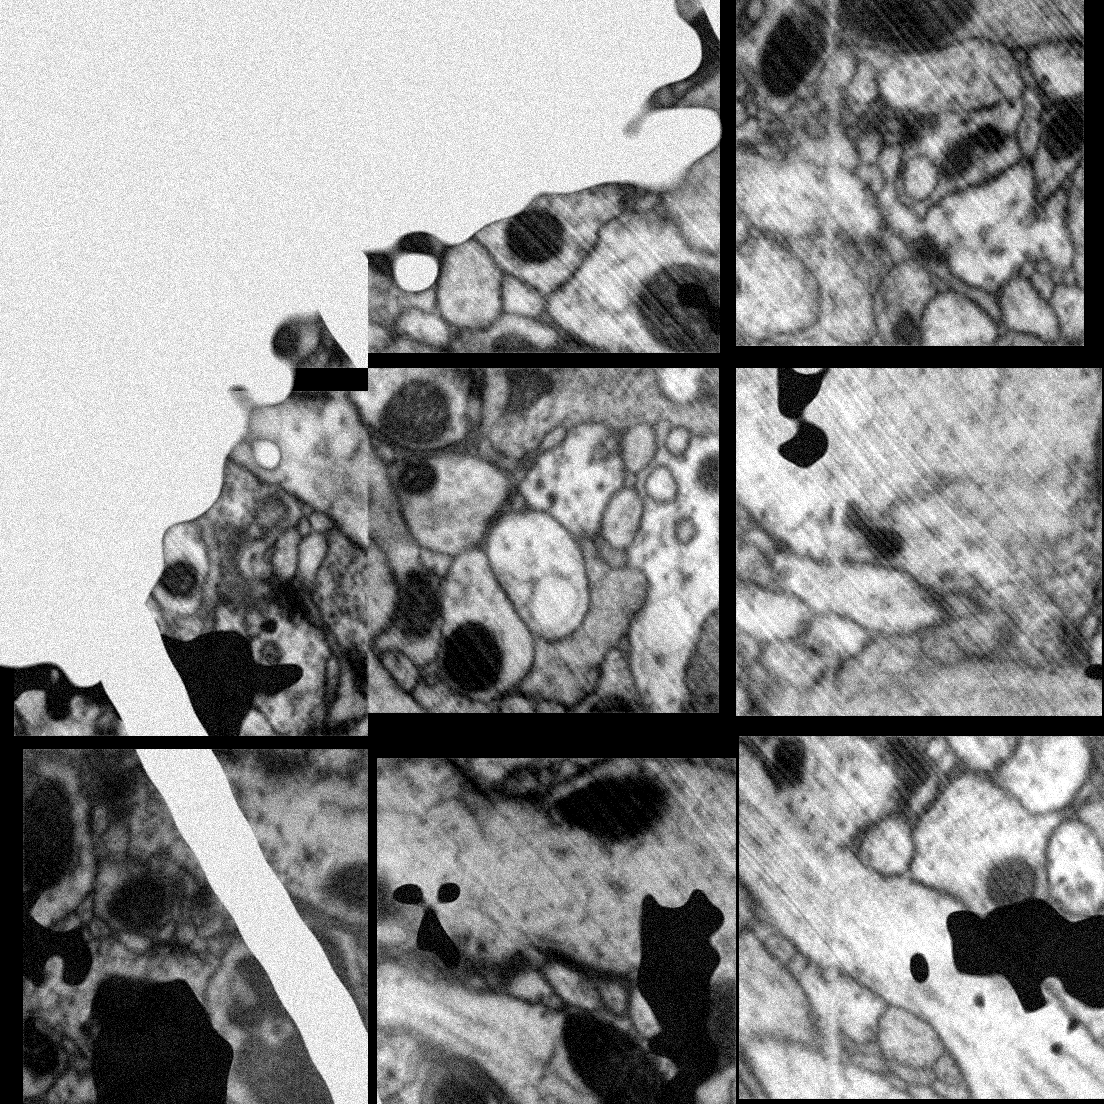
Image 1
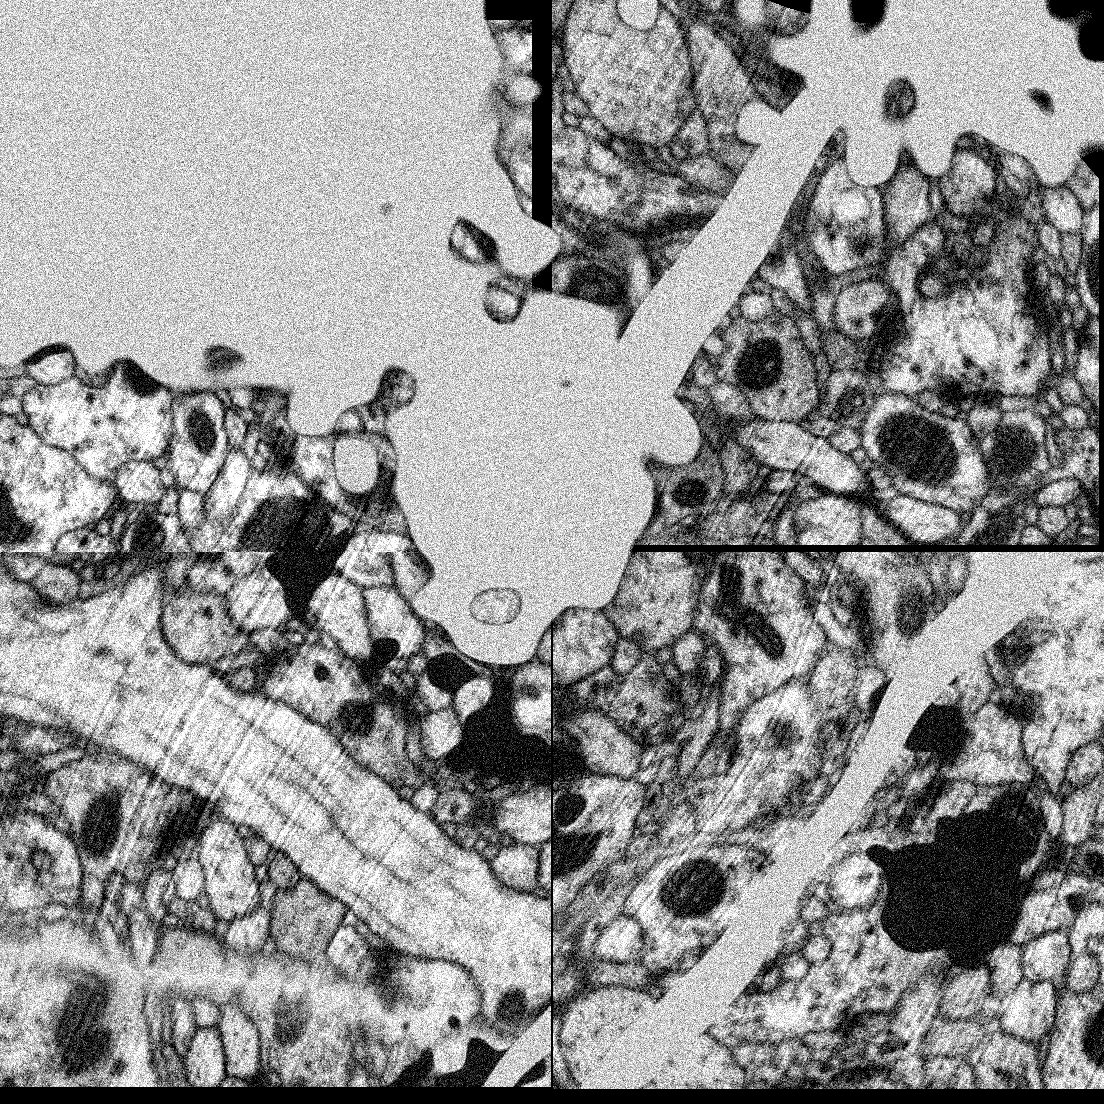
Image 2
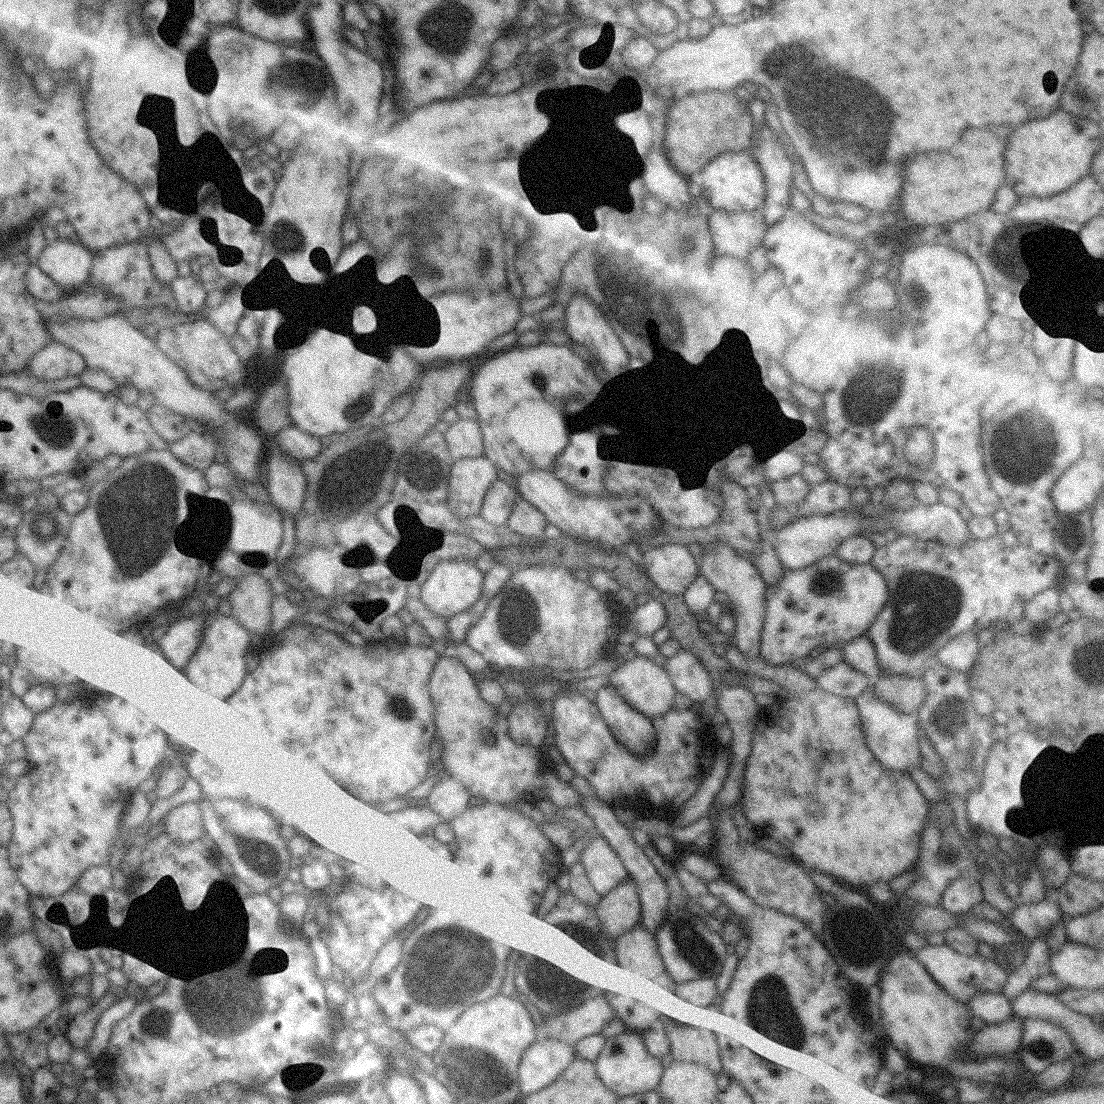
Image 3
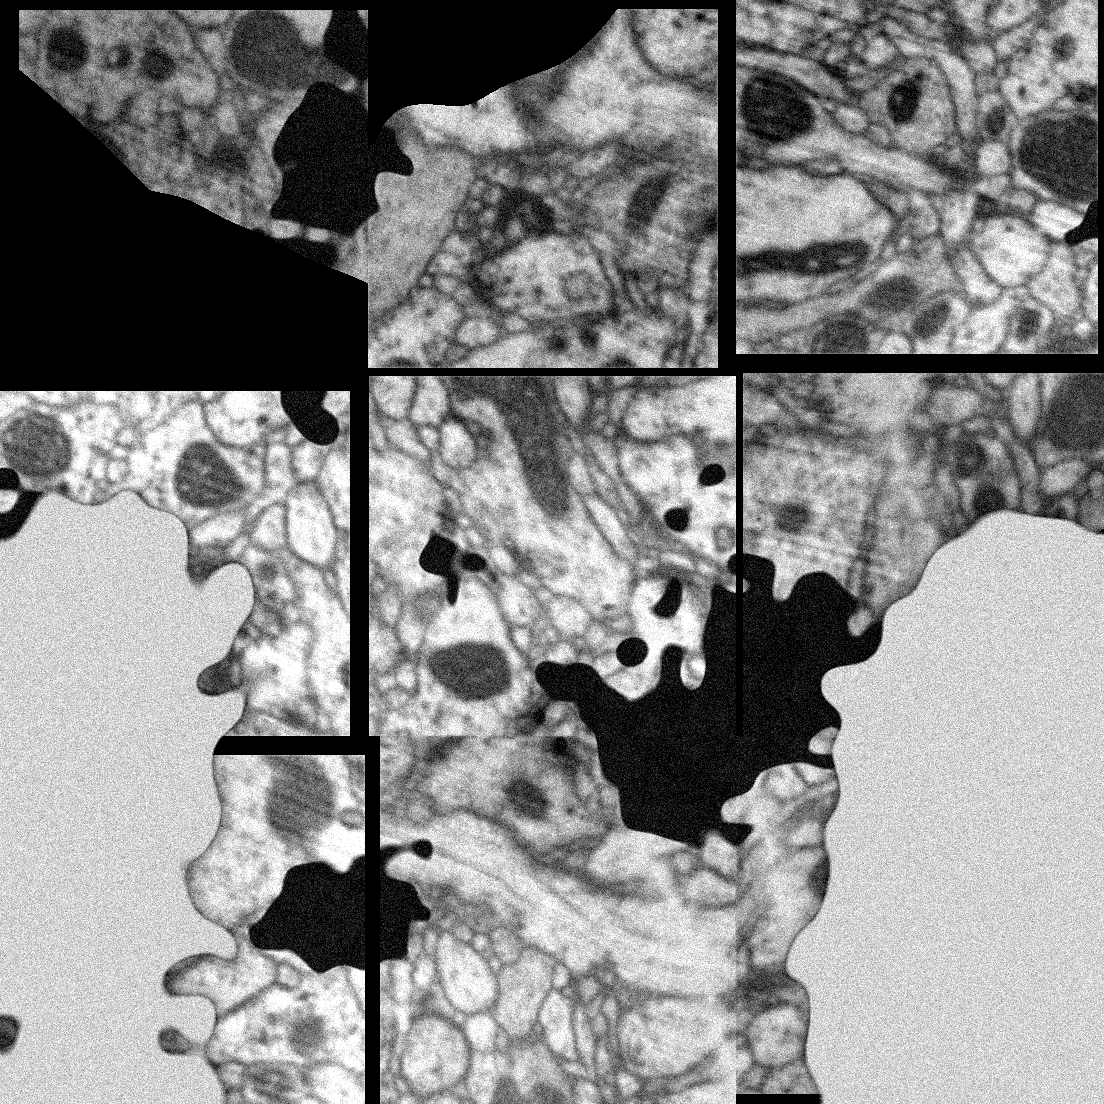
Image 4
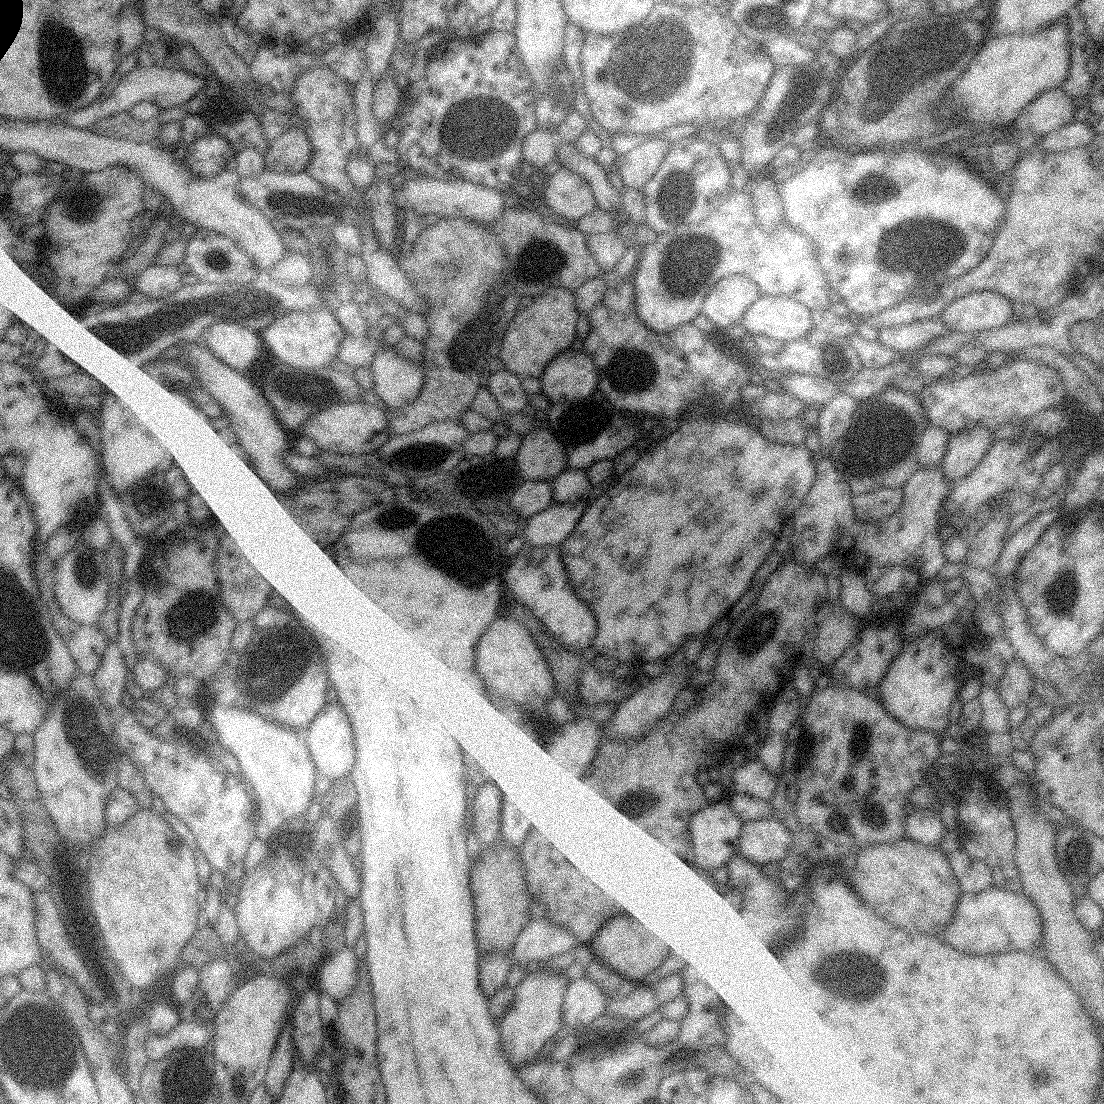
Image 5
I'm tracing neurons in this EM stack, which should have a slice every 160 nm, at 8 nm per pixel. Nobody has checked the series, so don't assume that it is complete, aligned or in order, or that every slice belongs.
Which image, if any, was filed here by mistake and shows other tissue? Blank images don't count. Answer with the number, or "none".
1

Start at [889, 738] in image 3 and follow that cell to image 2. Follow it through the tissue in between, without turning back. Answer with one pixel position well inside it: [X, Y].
[1029, 1011]

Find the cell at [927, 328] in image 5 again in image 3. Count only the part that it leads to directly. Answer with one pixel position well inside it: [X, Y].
[841, 679]

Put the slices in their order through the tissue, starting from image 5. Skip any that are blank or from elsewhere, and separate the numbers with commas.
5, 2, 4, 3

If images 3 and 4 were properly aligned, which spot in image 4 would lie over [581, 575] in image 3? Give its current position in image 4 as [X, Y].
[764, 912]

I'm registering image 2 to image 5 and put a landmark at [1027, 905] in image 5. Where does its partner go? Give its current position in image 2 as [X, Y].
[574, 677]

